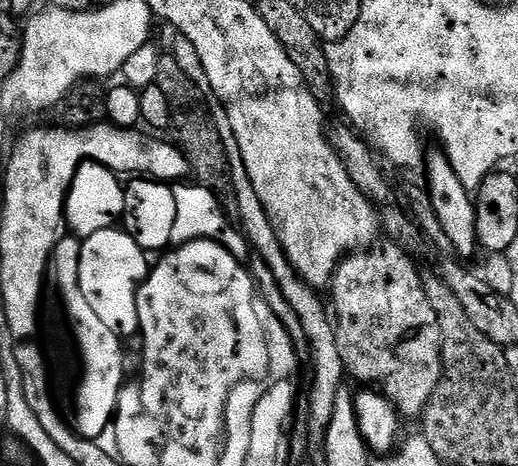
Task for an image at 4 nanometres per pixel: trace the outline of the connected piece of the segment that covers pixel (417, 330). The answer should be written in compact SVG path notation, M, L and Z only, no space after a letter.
M399 245L380 246L345 255L332 275L330 311L334 316L338 357L342 357L344 370L351 378L353 375L362 383L360 385L367 385L389 399L405 420L415 420L423 416L442 377L438 317L434 317L434 308L430 306L430 301L426 301L424 279L419 269L412 264L412 259L408 256L411 254Z

